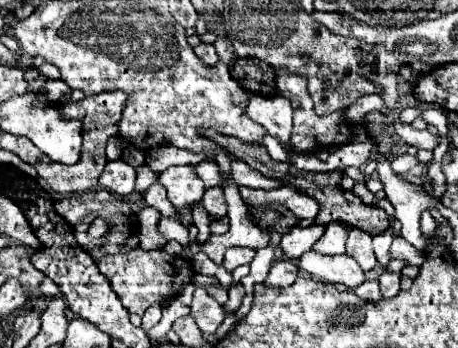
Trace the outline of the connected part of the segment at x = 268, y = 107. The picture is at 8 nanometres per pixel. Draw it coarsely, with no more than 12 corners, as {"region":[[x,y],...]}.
{"region":[[252,97],[246,113],[292,159],[292,107],[282,97]]}

